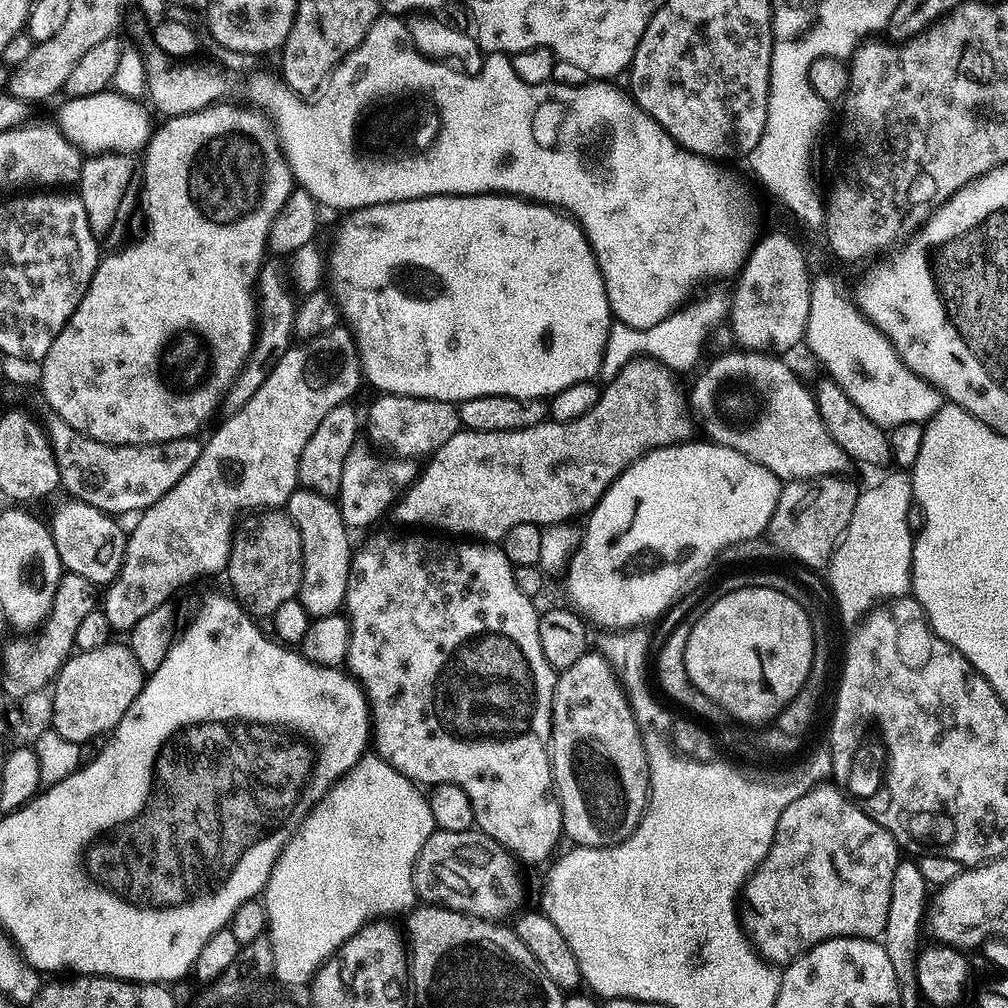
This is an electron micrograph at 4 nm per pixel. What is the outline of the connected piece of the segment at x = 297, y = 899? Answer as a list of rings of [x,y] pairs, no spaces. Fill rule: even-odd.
[[[366,754],[361,757],[342,779],[337,780],[336,785],[324,795],[324,799],[309,812],[307,818],[301,824],[300,829],[292,836],[292,841],[280,852],[279,859],[272,871],[268,884],[262,893],[262,903],[268,911],[267,937],[272,942],[274,954],[274,966],[276,967],[275,979],[280,979],[284,984],[311,985],[316,979],[317,972],[324,967],[332,956],[335,956],[340,947],[355,935],[365,924],[377,918],[392,918],[395,912],[407,913],[417,903],[416,887],[414,886],[414,866],[426,838],[430,838],[437,831],[434,822],[434,814],[430,814],[427,795],[407,776],[403,776],[398,769],[390,766],[375,754]]]

